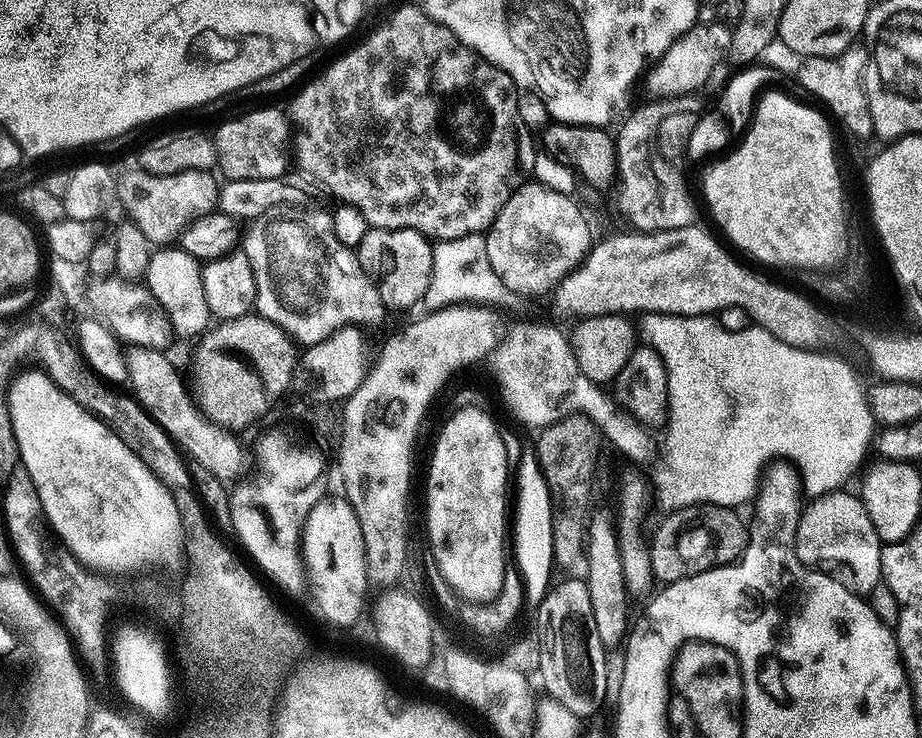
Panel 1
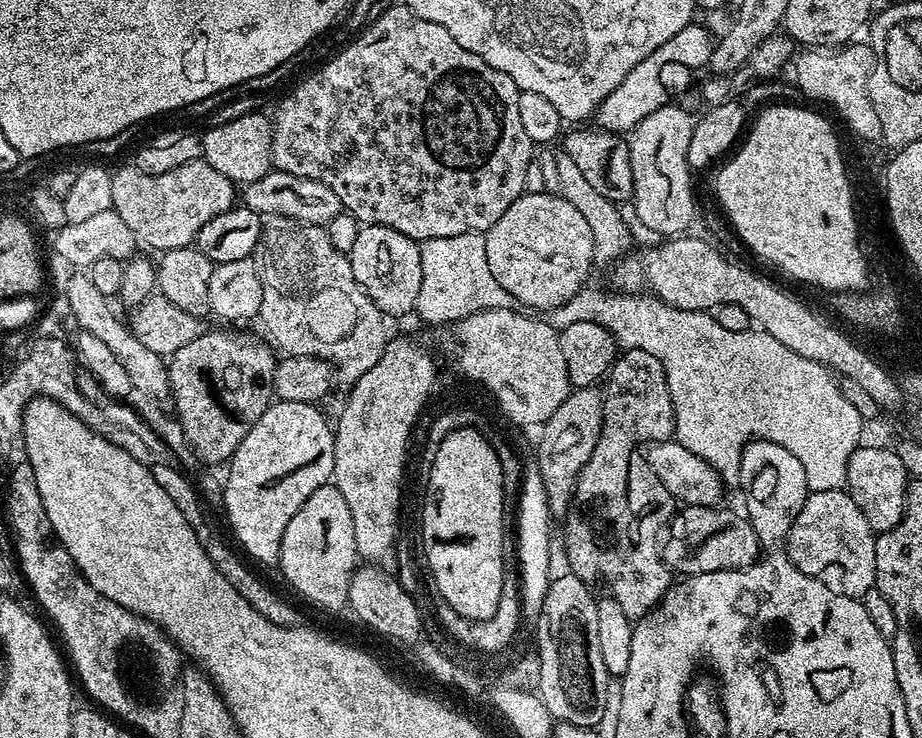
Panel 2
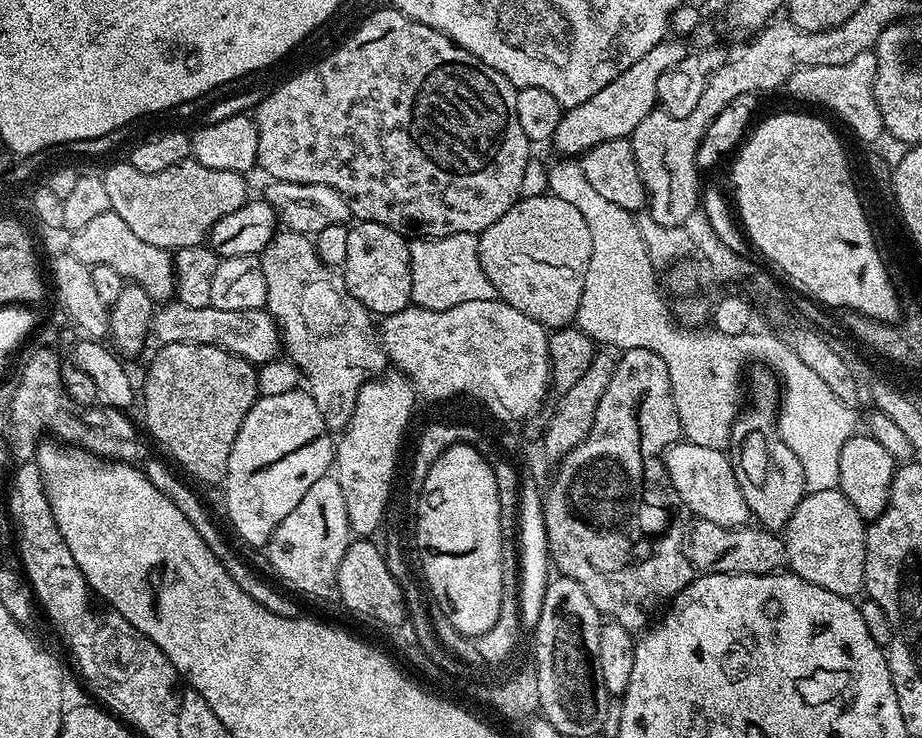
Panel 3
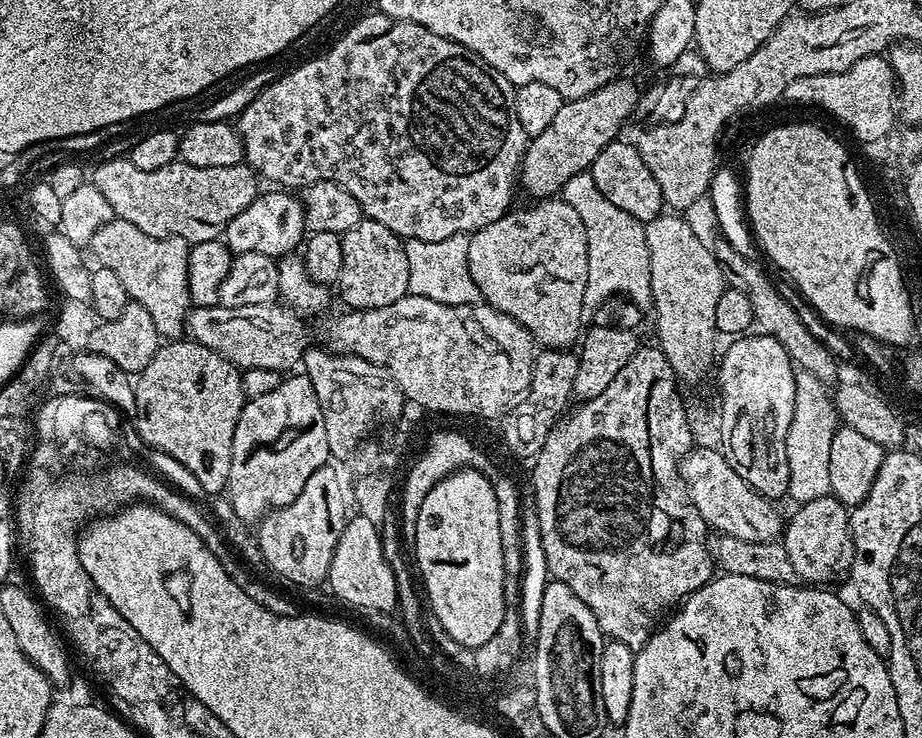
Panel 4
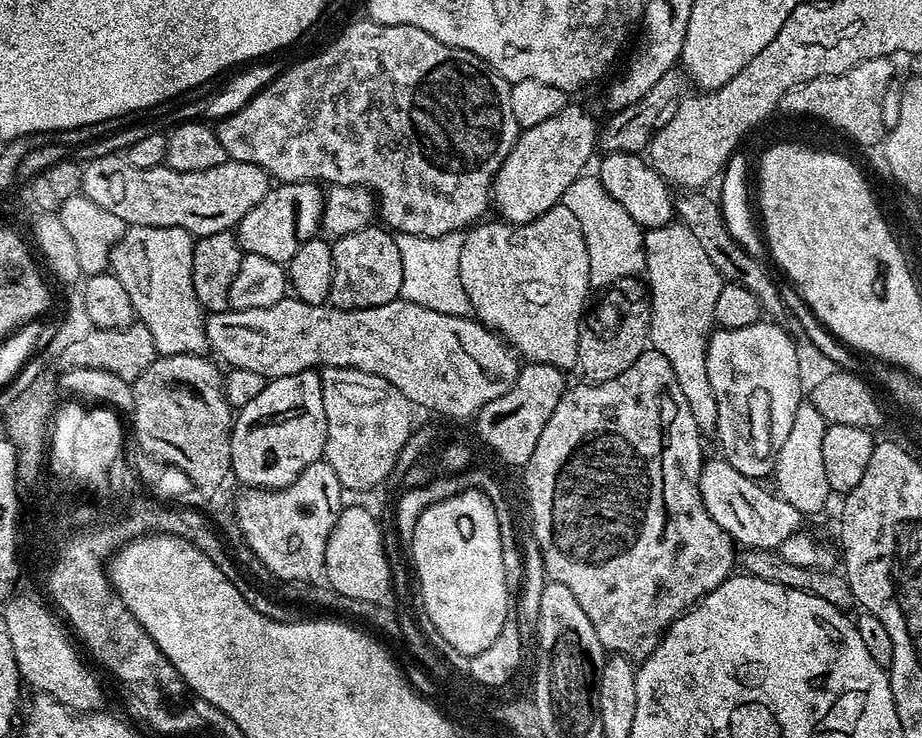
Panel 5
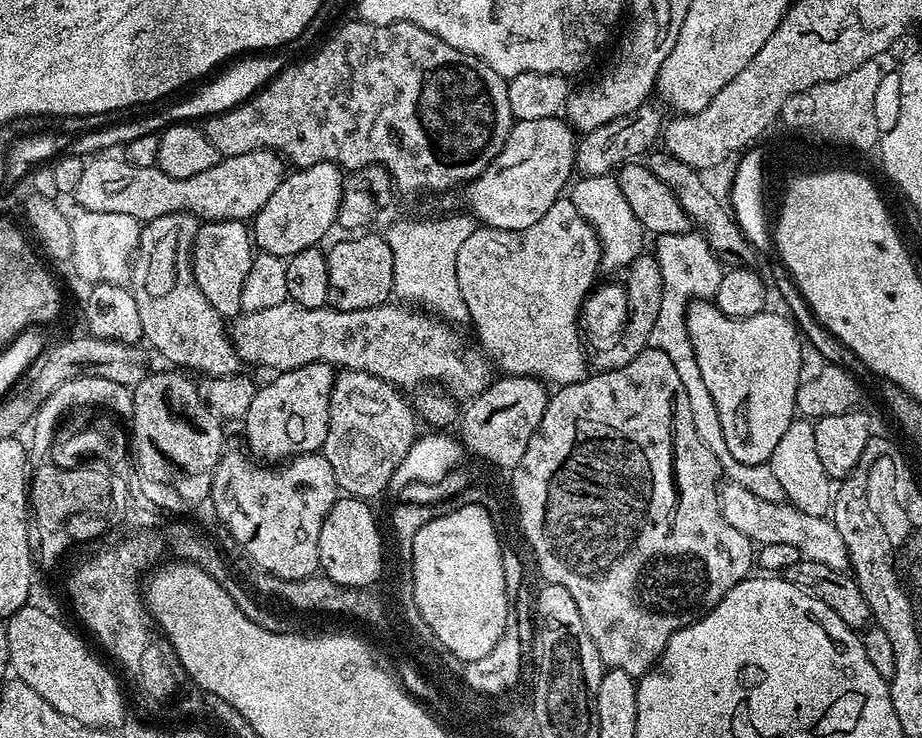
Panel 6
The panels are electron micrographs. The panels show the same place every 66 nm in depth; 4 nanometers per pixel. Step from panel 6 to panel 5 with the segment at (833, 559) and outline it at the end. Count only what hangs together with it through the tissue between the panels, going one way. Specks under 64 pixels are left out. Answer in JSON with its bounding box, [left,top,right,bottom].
[697,457,804,549]

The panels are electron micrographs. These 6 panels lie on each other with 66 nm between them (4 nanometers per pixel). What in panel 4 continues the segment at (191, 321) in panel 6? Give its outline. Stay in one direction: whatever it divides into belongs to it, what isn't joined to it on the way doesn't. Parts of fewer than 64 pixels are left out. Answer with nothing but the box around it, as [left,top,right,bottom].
[90,219,193,338]

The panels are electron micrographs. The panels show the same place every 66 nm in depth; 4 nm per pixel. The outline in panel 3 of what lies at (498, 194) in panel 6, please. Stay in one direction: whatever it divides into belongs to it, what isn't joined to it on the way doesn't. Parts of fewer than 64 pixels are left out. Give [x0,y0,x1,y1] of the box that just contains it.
[551,38,685,158]

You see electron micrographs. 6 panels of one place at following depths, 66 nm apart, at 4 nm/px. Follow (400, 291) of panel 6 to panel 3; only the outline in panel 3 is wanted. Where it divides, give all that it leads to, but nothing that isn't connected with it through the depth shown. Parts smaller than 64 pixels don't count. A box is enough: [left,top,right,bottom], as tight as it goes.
[408,232,497,310]

